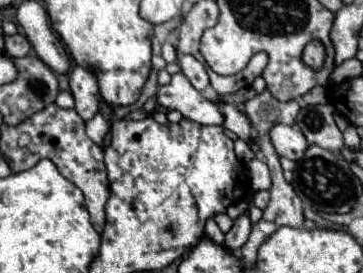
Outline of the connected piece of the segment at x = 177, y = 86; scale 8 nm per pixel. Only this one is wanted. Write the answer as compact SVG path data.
M175 74L171 84L161 86L157 92L157 102L169 110L179 110L185 118L199 124L223 124L223 114L219 106L207 100L183 74Z

